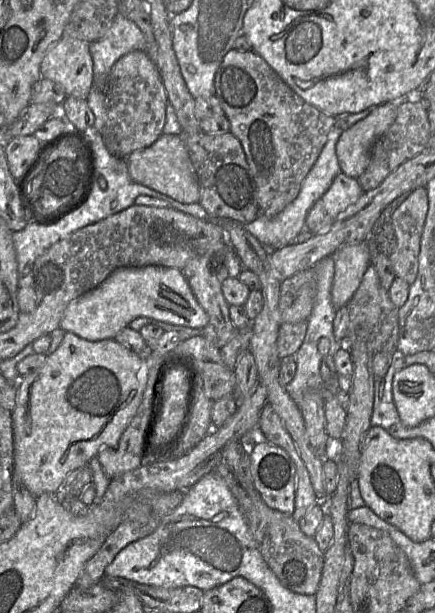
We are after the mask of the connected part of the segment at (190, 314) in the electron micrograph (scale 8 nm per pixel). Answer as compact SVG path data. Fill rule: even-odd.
M147 265L116 268L101 284L68 304L59 328L89 341L100 341L114 339L137 317L200 329L209 322L208 314L198 303L181 270Z

